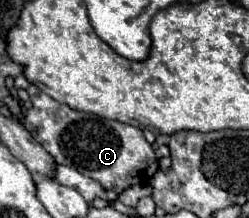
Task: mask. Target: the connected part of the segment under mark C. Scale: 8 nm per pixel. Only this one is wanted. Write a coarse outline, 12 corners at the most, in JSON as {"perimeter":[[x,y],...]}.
{"perimeter":[[33,84],[23,126],[117,194],[159,164],[141,128],[71,110]]}

